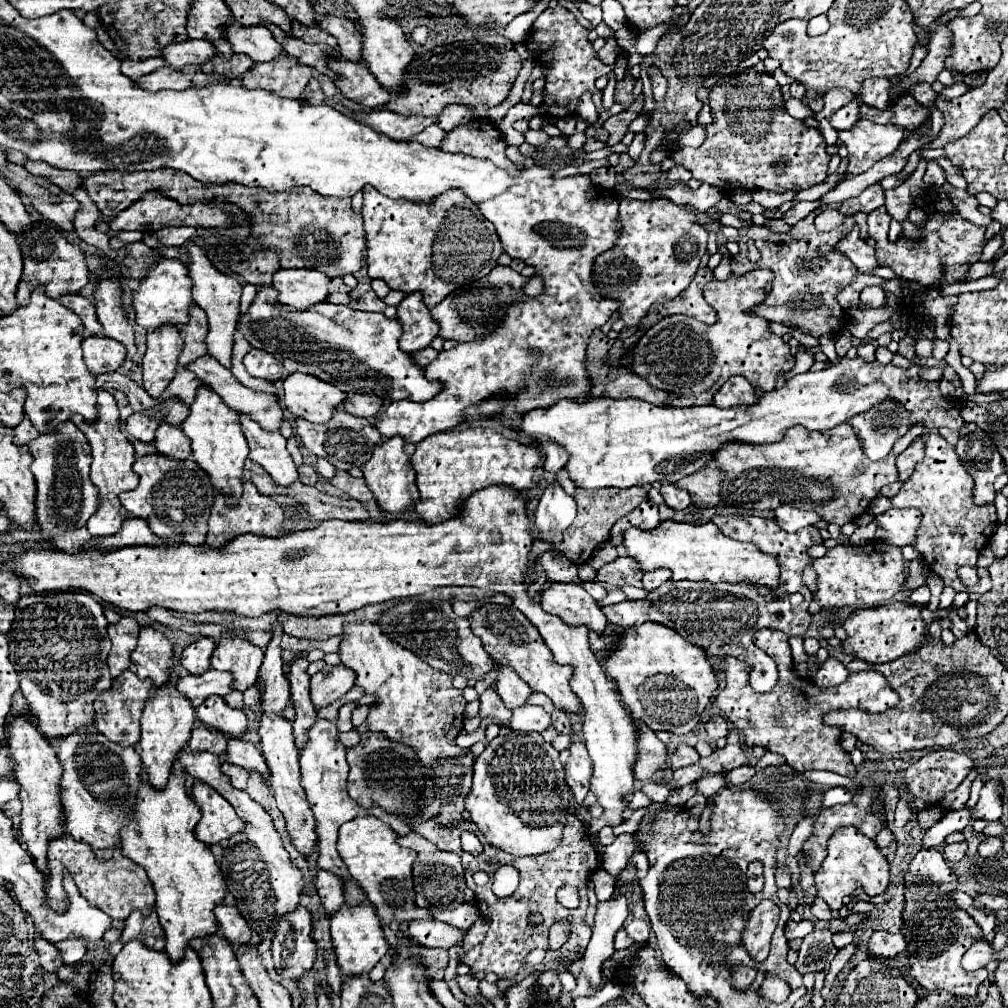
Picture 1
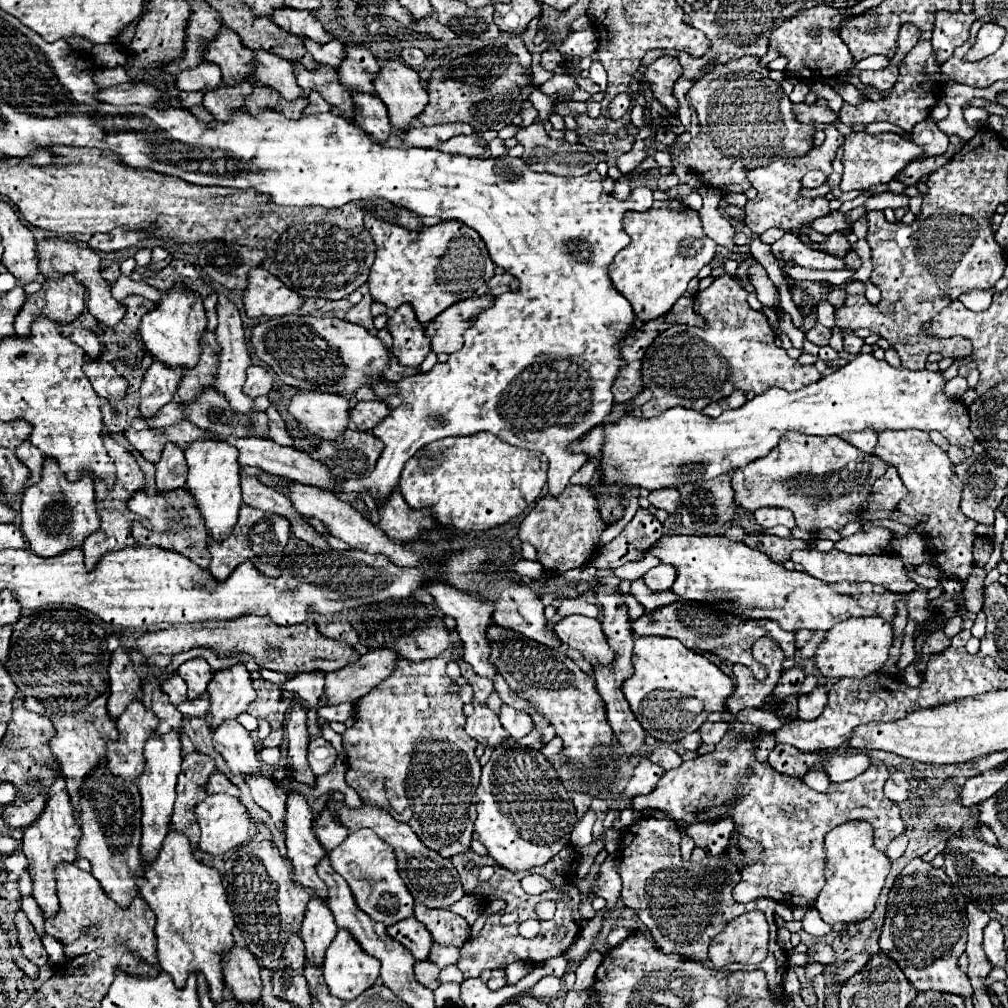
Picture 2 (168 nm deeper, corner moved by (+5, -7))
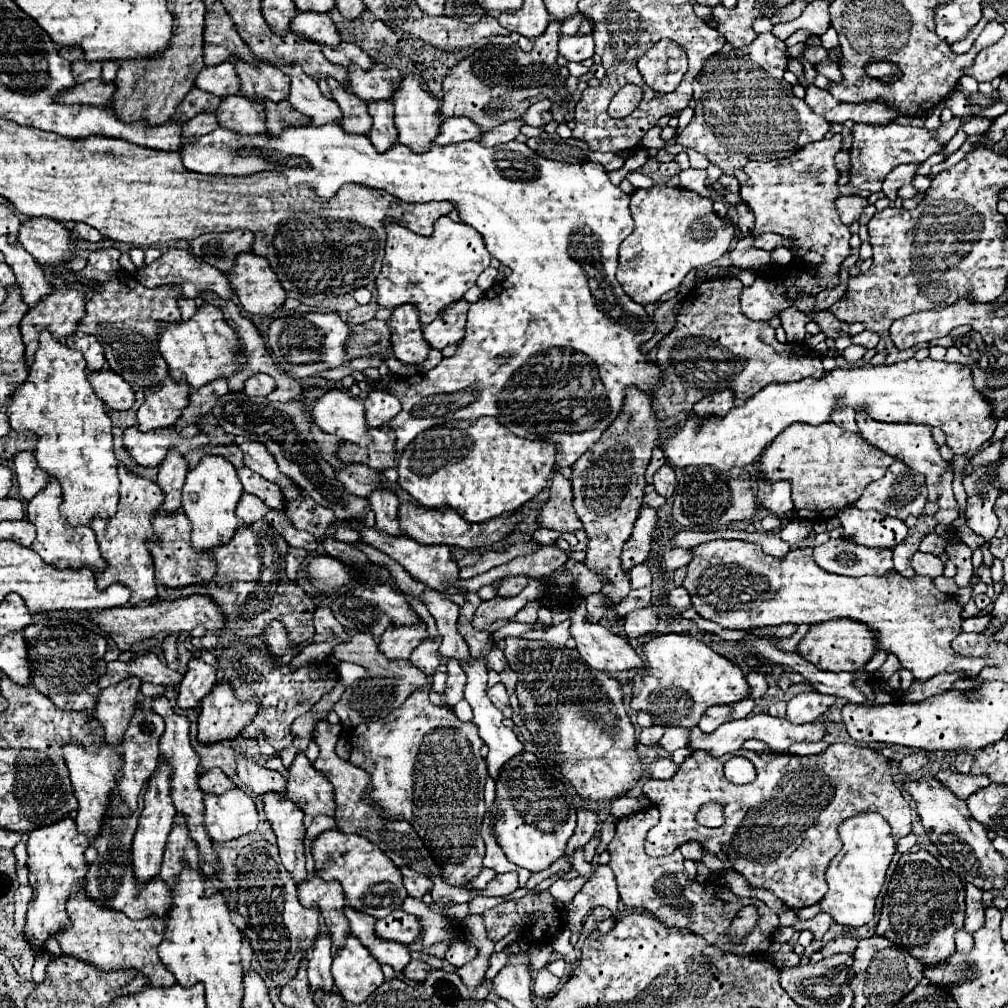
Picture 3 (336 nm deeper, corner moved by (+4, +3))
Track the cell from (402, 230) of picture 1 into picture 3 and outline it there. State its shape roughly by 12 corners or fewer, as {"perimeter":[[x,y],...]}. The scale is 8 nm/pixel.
{"perimeter":[[442,216],[432,236],[386,222],[384,308],[428,324],[490,266],[484,238]]}

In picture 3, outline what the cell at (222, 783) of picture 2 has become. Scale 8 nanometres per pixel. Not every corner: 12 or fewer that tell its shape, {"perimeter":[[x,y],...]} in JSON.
{"perimeter":[[210,768],[198,784],[204,794],[236,788],[220,768]]}

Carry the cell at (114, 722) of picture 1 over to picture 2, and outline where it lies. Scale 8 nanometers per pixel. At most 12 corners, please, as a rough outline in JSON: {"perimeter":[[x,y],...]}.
{"perimeter":[[133,700],[107,746],[113,776],[135,782],[145,768],[145,740],[157,716]]}

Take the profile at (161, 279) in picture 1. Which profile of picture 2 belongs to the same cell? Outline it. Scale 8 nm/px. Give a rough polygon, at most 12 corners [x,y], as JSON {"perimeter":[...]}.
{"perimeter":[[177,284],[143,316],[155,360],[191,368],[207,328],[201,296]]}

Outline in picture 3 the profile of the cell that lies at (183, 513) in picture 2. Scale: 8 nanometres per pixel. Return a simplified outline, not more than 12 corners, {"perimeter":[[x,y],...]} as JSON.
{"perimeter":[[182,510],[152,516],[156,584],[208,584],[212,552],[194,552]]}

